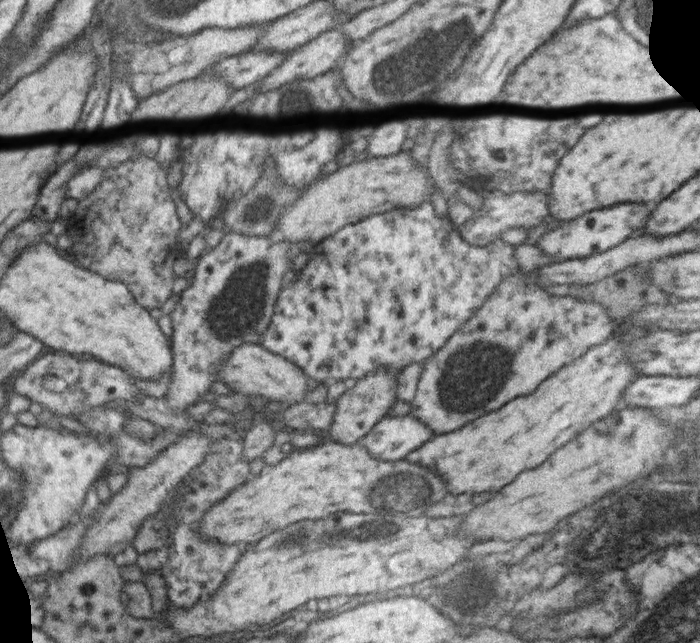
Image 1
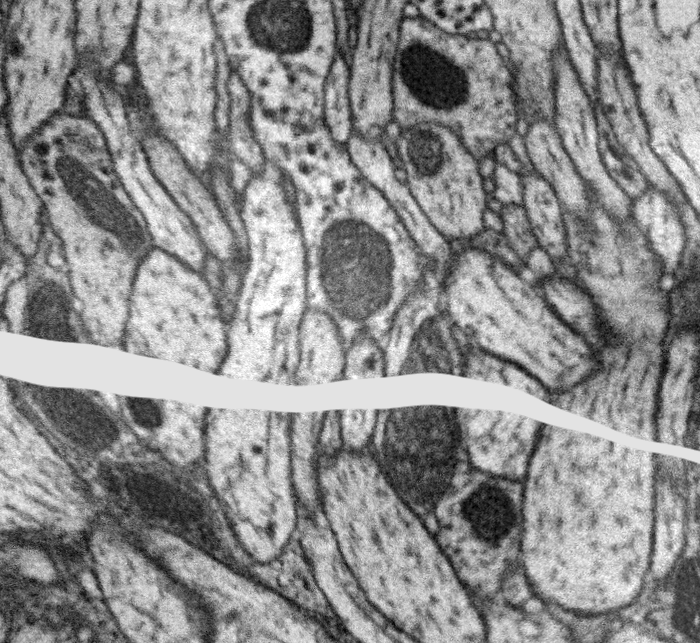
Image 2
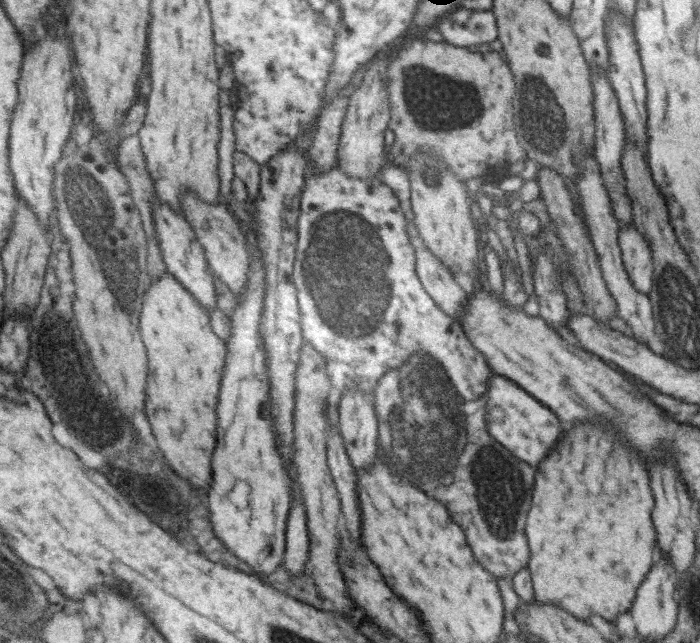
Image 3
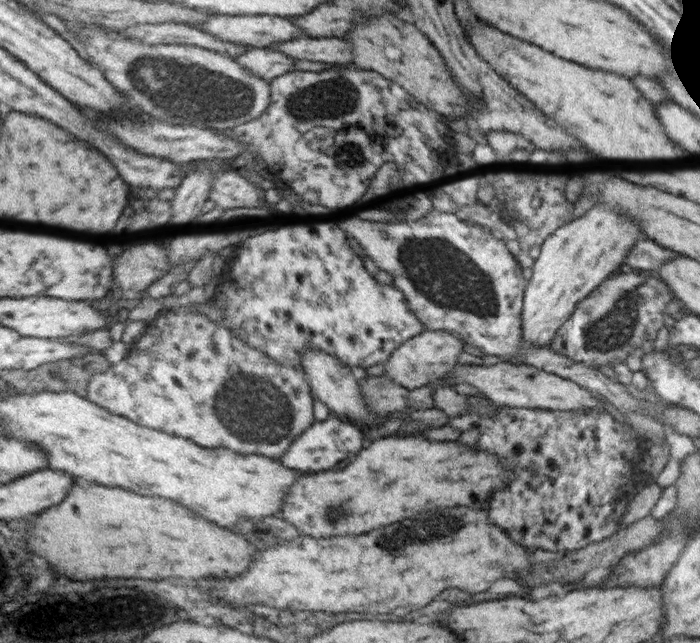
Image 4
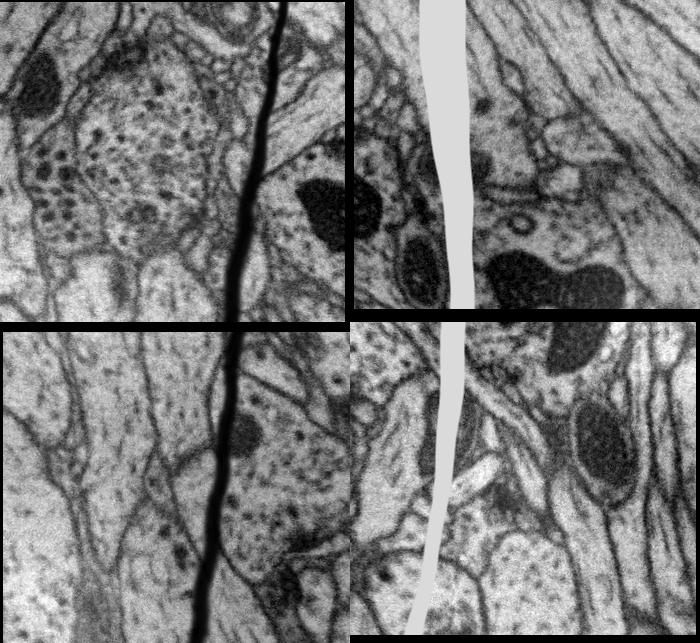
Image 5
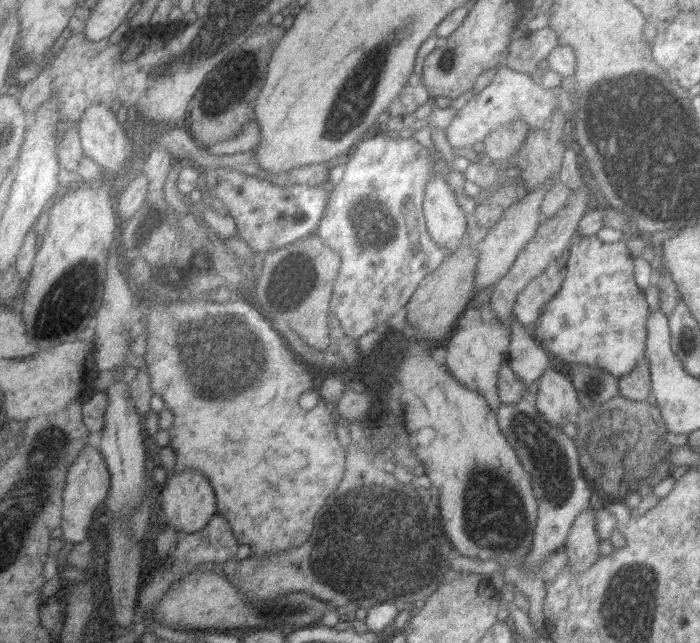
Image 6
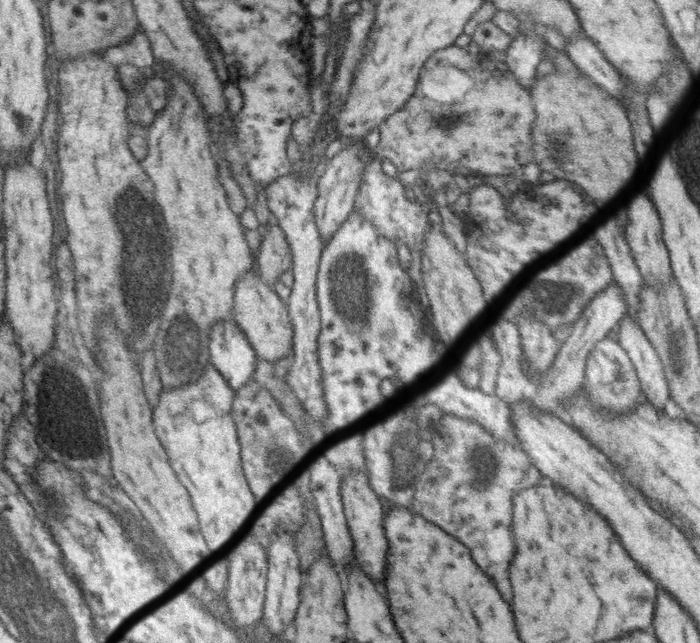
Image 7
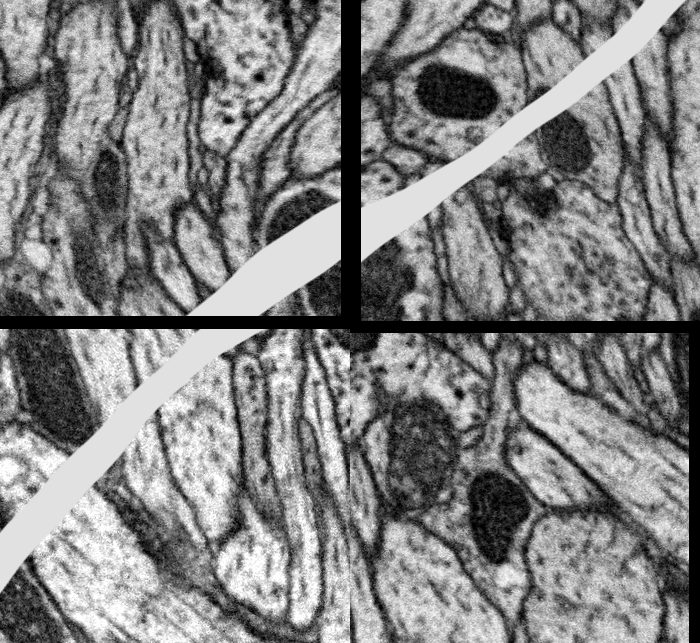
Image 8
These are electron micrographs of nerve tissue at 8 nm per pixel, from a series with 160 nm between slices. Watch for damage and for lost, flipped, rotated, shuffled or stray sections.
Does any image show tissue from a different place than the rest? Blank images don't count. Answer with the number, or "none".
6

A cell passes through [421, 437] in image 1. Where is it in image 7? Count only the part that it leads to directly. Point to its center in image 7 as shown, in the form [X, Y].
[230, 351]

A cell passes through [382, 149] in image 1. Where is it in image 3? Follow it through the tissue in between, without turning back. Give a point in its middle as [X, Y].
[439, 281]

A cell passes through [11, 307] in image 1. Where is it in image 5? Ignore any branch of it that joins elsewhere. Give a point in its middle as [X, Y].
[334, 97]

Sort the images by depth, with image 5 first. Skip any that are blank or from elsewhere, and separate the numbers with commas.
5, 4, 1, 7, 8, 3, 2

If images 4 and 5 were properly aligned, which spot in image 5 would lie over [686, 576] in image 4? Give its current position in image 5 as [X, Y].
[38, 31]

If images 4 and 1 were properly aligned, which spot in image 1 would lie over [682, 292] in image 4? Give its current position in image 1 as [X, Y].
[13, 397]

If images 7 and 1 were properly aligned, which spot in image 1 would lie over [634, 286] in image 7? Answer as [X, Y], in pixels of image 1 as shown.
[278, 58]

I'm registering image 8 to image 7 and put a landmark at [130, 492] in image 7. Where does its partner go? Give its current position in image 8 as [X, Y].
[129, 500]

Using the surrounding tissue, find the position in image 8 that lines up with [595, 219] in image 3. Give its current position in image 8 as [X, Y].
[620, 234]

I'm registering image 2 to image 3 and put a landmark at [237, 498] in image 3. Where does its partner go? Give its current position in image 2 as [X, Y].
[236, 504]

